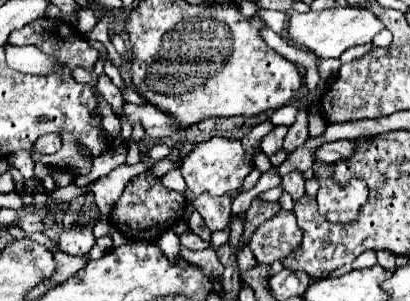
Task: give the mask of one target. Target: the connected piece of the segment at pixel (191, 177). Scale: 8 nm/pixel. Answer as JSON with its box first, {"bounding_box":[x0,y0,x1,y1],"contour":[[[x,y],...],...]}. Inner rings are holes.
{"bounding_box":[180,136,262,204],"contour":[[[214,136],[206,142],[194,144],[194,150],[182,160],[182,166],[180,166],[180,172],[188,184],[188,190],[186,190],[188,204],[192,196],[202,194],[202,192],[210,192],[212,196],[224,196],[226,192],[240,188],[244,178],[254,170],[254,158],[260,152],[262,152],[260,146],[254,146],[254,152],[248,156],[242,146],[242,140],[224,138],[224,136]]]}

